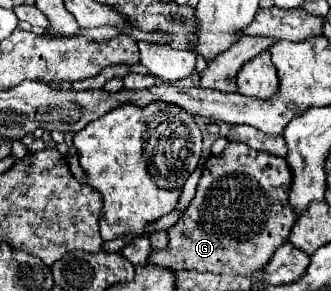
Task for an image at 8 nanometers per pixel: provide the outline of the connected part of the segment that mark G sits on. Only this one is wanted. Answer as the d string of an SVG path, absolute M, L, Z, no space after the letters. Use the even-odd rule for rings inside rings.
M228 143L220 157L210 159L212 169L204 169L196 197L184 211L184 217L168 229L170 245L162 251L152 251L148 259L150 265L158 265L172 271L194 269L194 271L210 271L210 273L234 273L234 275L250 275L262 269L272 253L288 241L290 229L296 223L296 213L292 213L292 205L288 203L288 189L292 185L292 173L288 169L286 159L270 155L266 151L256 151L244 143Z

